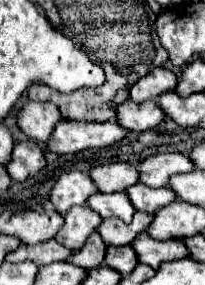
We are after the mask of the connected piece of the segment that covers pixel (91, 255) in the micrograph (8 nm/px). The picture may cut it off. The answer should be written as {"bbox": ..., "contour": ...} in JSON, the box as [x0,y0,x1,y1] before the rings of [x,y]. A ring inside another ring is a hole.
{"bbox":[68,233,108,269],"contour":[[[94,233],[90,237],[90,243],[86,243],[86,247],[82,247],[82,251],[76,251],[74,255],[70,255],[68,263],[74,263],[82,269],[96,269],[104,263],[106,247],[108,245],[102,241],[102,237],[98,233]]]}

